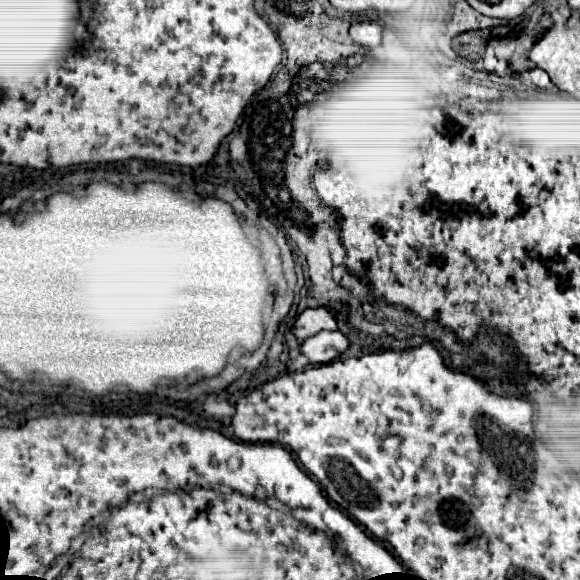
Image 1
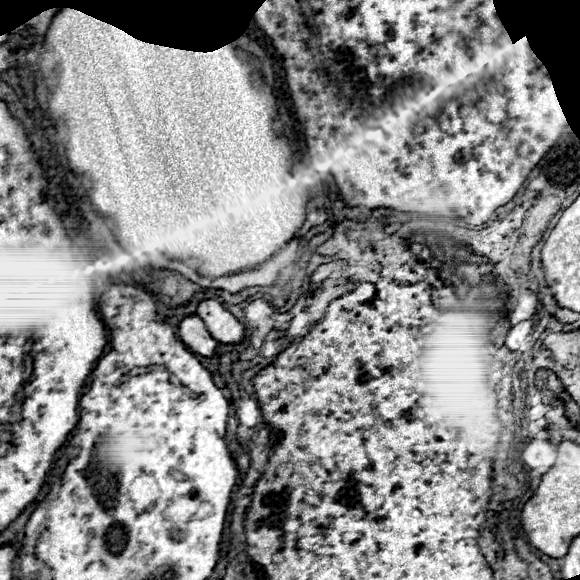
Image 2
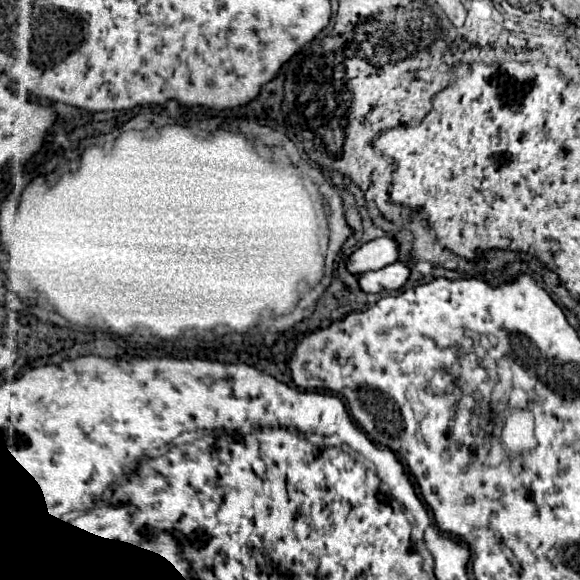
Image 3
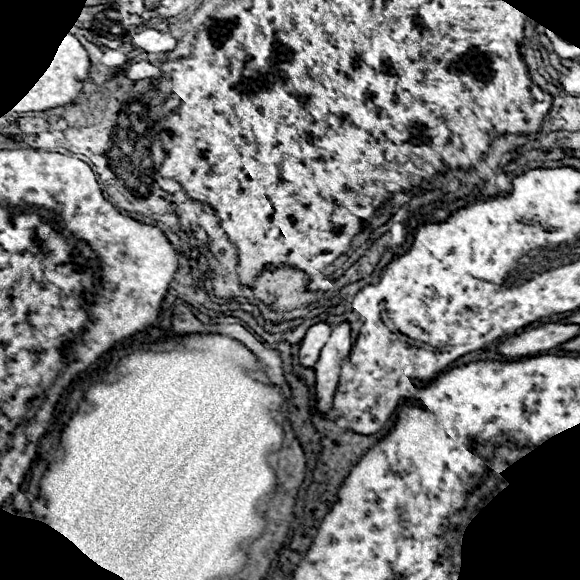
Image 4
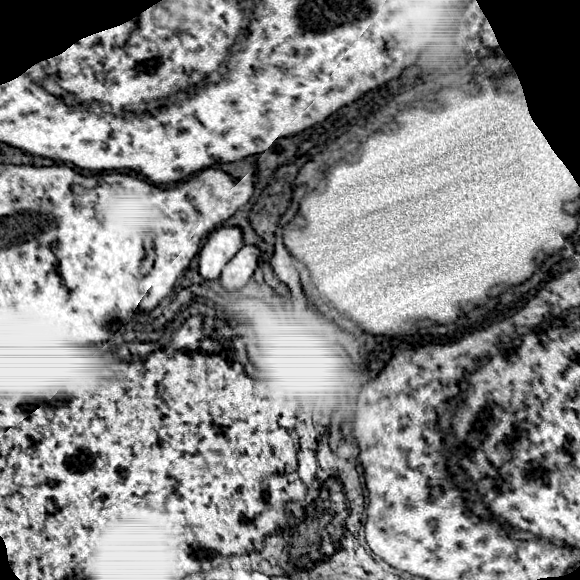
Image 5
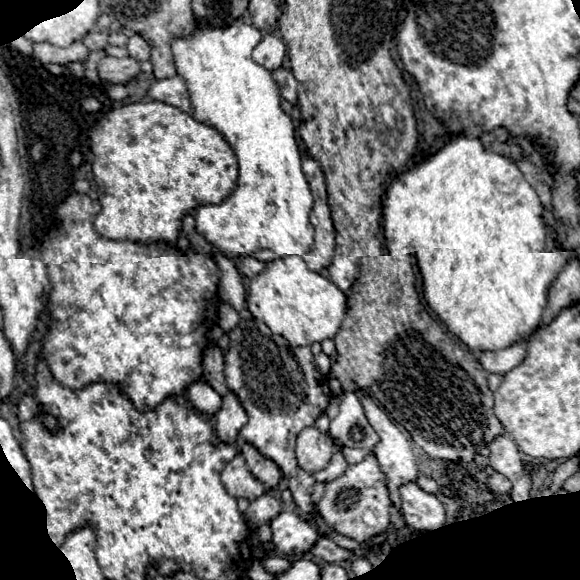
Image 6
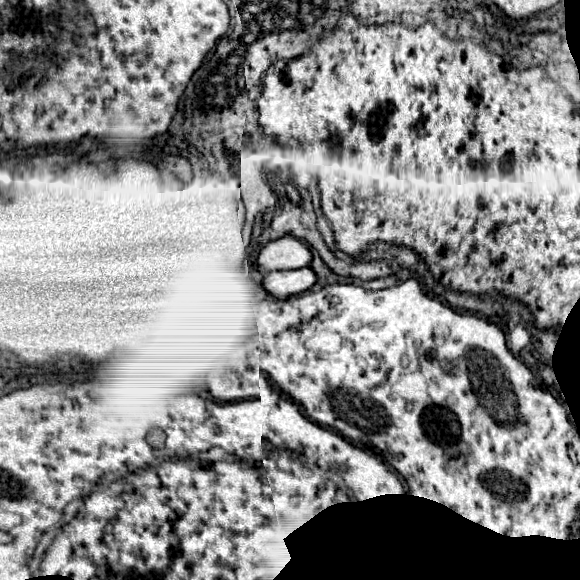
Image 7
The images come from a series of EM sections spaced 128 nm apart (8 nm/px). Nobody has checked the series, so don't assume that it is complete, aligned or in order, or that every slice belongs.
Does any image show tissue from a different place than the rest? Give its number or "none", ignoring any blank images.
6

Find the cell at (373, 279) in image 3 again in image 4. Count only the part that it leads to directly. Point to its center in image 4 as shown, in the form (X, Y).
(334, 352)

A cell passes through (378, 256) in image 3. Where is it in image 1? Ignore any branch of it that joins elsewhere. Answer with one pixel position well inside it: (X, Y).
(313, 320)

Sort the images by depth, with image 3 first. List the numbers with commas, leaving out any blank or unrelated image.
3, 1, 7, 2, 5, 4

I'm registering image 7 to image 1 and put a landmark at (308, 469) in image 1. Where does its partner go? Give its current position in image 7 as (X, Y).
(294, 393)

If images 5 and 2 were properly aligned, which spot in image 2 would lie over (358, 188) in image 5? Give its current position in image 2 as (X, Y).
(134, 196)

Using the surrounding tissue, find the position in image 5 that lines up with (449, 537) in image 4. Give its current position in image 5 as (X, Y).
(197, 57)

